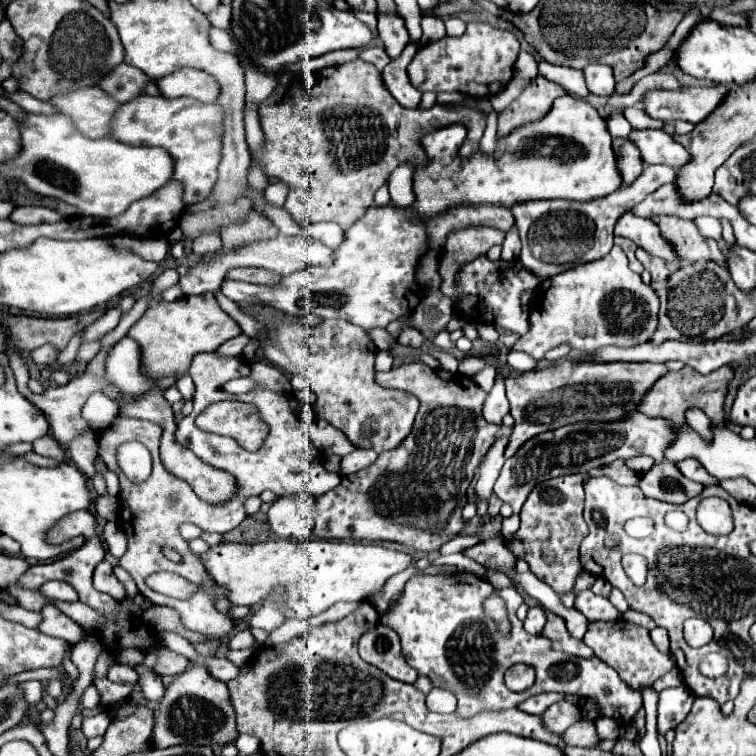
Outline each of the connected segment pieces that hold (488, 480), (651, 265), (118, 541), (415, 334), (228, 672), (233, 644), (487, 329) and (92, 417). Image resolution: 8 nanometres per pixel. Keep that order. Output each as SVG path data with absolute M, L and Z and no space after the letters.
M500 438L486 454L484 458L484 464L478 468L480 472L480 478L478 478L478 484L476 484L476 494L480 500L490 500L492 496L492 486L498 478L498 472L502 470L502 464L504 464L504 448L506 448L508 440L506 438Z
M642 248L636 250L636 258L638 258L638 260L642 262L642 266L652 274L652 280L654 280L654 282L664 282L664 280L668 280L670 270L666 268L666 262L658 260L656 256L650 256L650 254L644 252Z
M108 522L108 524L104 526L102 536L104 536L104 542L108 544L108 550L110 550L112 556L120 558L120 556L126 552L126 536L124 536L124 532L118 528L116 522Z
M404 326L400 330L398 340L402 346L412 346L412 348L420 348L424 344L424 336L416 328L410 328L410 326Z
M210 656L210 658L206 658L206 664L208 664L208 672L216 680L222 680L222 682L230 682L232 678L236 678L240 674L240 668L236 664L232 664L228 658Z
M242 630L242 632L238 632L238 634L232 636L230 642L228 642L228 648L232 648L232 650L252 648L252 646L256 646L256 640L254 640L254 636L250 634L250 630Z
M476 324L476 328L478 328L478 334L480 334L482 340L486 340L490 344L498 342L498 332L496 332L494 326L490 326L490 324Z
M96 392L86 400L82 416L88 420L92 430L104 430L118 416L118 404L108 404L104 392Z

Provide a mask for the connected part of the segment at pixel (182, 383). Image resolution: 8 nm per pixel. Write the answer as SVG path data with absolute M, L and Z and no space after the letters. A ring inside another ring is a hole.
M184 374L184 376L176 382L176 388L182 392L184 400L192 400L192 396L194 396L194 382L192 382L192 378L190 378L188 374Z

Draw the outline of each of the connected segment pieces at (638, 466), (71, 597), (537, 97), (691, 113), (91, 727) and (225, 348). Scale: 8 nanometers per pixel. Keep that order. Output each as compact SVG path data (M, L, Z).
M636 456L626 460L626 465L636 472L648 472L654 466L654 460L649 456Z
M50 582L50 584L44 584L40 588L40 592L46 594L48 598L54 598L54 600L66 600L66 602L76 602L78 600L78 594L66 582Z
M538 76L506 110L498 112L496 138L508 136L514 128L518 128L522 124L540 120L540 116L546 116L546 112L550 112L554 100L558 96L566 96L566 94L568 94L568 90L564 90L556 82L550 82L542 76Z
M726 86L688 88L688 90L652 90L644 96L646 112L658 120L686 120L700 124L726 96Z
M104 710L96 716L90 716L90 718L84 718L84 734L86 738L92 738L92 736L98 736L98 734L104 734L108 724L110 724L112 716Z
M236 336L236 338L230 338L228 342L224 342L216 352L222 356L242 356L242 350L248 342L250 342L248 336Z

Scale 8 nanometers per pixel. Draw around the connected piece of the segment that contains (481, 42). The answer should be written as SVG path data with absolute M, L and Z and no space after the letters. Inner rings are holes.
M468 22L462 36L444 36L442 40L420 46L408 64L408 78L420 92L460 92L474 98L490 98L512 80L518 52L520 42L512 32L494 28L488 22Z

